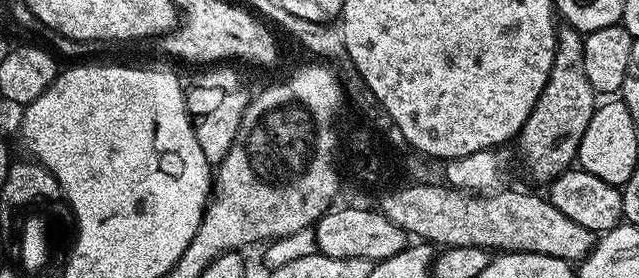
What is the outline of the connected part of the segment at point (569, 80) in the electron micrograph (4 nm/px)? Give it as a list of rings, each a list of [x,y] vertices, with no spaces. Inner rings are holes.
[[[559,27],[552,74],[548,74],[548,82],[532,114],[528,114],[528,122],[524,122],[516,137],[518,156],[527,174],[543,186],[557,180],[559,174],[577,161],[580,138],[584,138],[584,130],[588,130],[588,122],[596,107],[594,87],[588,82],[588,74],[584,74],[583,39],[583,33],[575,28]]]

